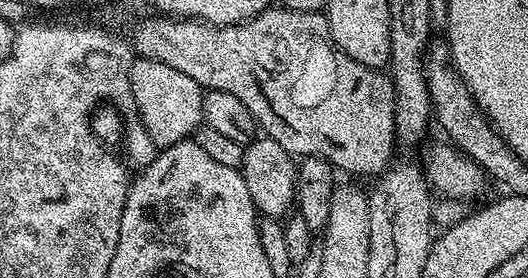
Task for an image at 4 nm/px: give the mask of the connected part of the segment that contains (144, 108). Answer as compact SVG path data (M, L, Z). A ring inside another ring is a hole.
M138 58L130 67L130 81L132 98L144 122L144 130L148 130L148 138L152 138L155 149L170 148L176 142L191 139L198 131L202 124L204 90L196 82L192 82L188 74L180 74L180 70L164 66L164 62Z

